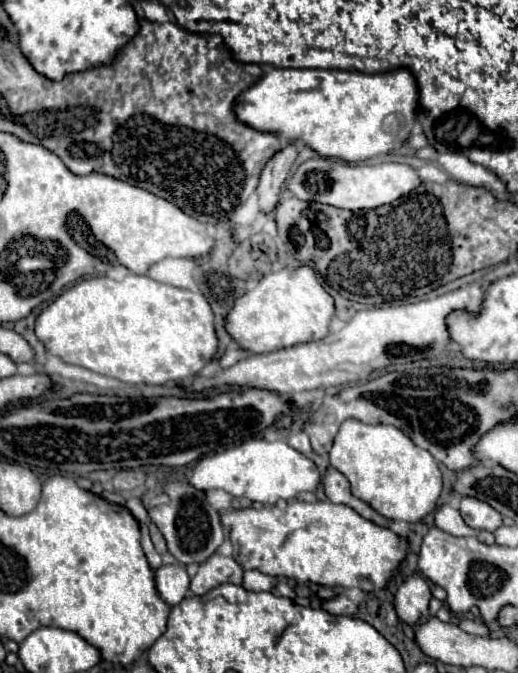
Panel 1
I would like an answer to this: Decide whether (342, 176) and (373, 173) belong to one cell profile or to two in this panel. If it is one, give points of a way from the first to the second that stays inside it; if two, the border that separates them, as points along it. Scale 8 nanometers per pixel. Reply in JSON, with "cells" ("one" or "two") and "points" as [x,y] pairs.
{"cells":"one","points":[[357,188]]}

